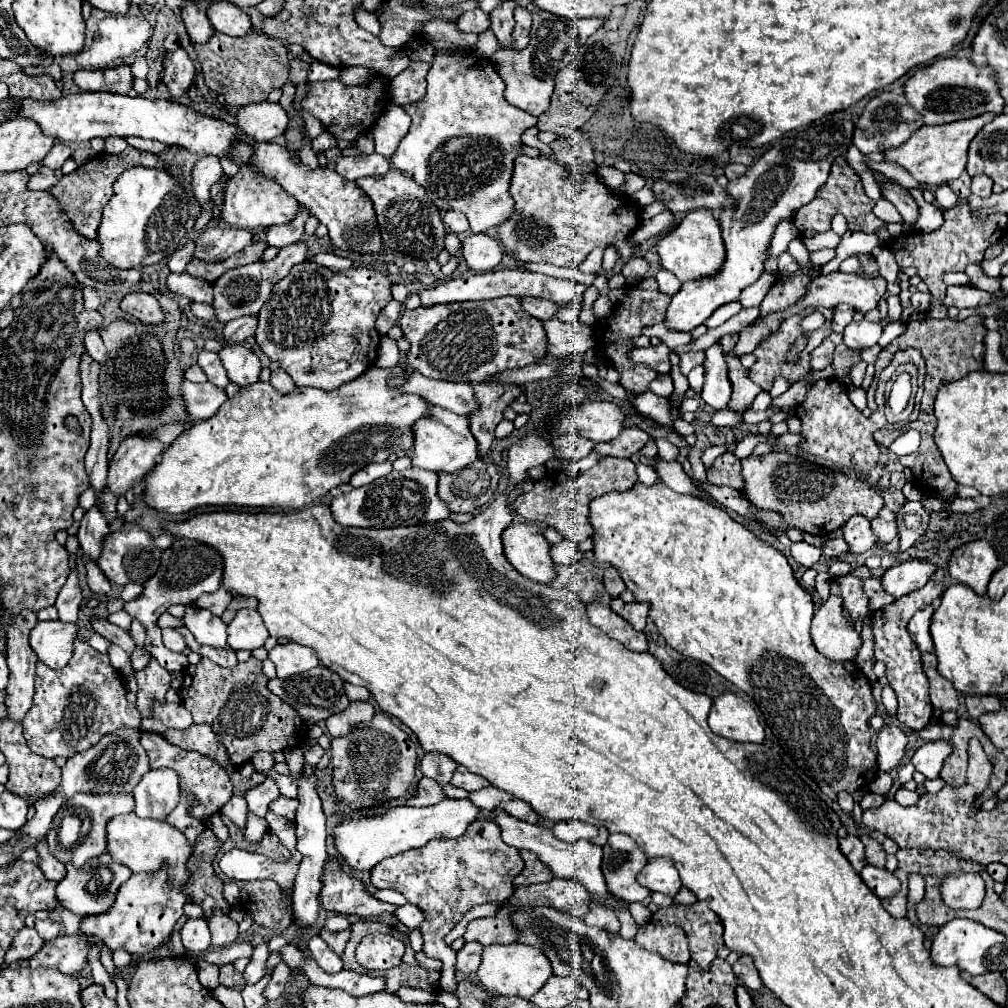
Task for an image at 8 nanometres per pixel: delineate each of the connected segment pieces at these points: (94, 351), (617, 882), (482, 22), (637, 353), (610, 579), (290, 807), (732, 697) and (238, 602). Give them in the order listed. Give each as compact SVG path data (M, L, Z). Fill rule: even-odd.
M91 330L91 332L85 336L85 350L87 350L87 354L89 354L91 358L95 358L97 362L103 362L103 360L105 360L107 350L105 350L105 346L103 346L97 330Z
M611 834L603 846L603 874L607 886L625 902L639 902L651 894L651 890L645 890L637 882L635 868L643 868L645 864L645 854L627 834Z
M475 8L471 12L461 14L461 18L457 20L457 28L461 32L475 32L475 34L479 34L479 32L489 28L489 16L483 10Z
M661 342L657 346L649 346L649 348L633 348L633 350L629 350L627 358L633 364L645 364L645 366L651 366L653 370L657 370L659 374L667 374L671 370L669 354L671 354L671 348Z
M607 568L607 570L605 570L605 574L603 574L603 584L605 584L605 590L607 590L613 598L617 598L617 596L621 596L621 592L625 592L625 582L621 580L621 576L619 576L619 572L617 572L615 568Z
M279 796L277 800L273 800L273 802L269 804L269 810L271 810L273 814L279 814L279 816L287 818L289 822L293 822L295 808L297 808L297 800L291 800L291 798L285 798L285 796Z
M725 692L713 700L709 726L715 734L735 742L761 744L765 740L765 730L753 706L733 692Z
M235 596L233 602L229 604L229 608L225 610L225 614L221 616L225 624L229 624L233 620L233 616L241 610L241 608L257 608L257 600L255 598L245 598L245 596Z

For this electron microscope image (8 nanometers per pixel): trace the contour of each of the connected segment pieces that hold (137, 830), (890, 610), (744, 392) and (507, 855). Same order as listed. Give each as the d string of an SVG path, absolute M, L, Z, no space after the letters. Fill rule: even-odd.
M135 812L119 814L117 818L109 820L107 826L107 852L113 860L119 864L125 864L131 872L155 872L161 868L163 862L169 862L169 880L183 888L185 876L189 876L189 870L185 868L187 858L191 856L193 848L187 844L181 830L167 824L165 820L147 820L139 818Z
M929 580L921 590L915 590L871 614L871 626L873 626L873 636L875 636L875 656L877 656L877 660L885 662L885 666L887 666L885 674L887 674L889 686L895 690L897 700L899 700L897 720L913 730L921 730L929 724L929 720L933 716L933 706L931 706L931 698L929 698L929 680L921 666L921 654L907 634L907 622L917 610L931 606L937 598L941 598L943 590L945 588L941 582Z
M729 356L725 360L727 360L727 366L729 366L729 380L733 384L733 396L731 396L731 402L729 402L729 410L745 412L747 406L753 402L753 398L761 392L761 388L749 380L747 372L743 370L743 366L737 358Z
M479 818L475 820L467 832L455 840L433 840L429 844L425 844L423 848L417 848L417 850L407 850L407 852L401 852L393 858L385 858L381 860L373 870L371 870L371 882L375 888L393 888L397 892L401 892L411 904L417 904L421 906L421 910L425 910L425 920L421 924L421 934L423 934L423 950L441 960L443 962L443 968L441 968L441 980L439 980L439 986L441 986L441 992L449 992L449 994L455 994L457 990L457 980L455 980L455 962L456 952L454 952L450 946L443 942L443 936L453 930L453 926L461 920L461 916L475 904L485 904L485 902L499 902L499 904L505 904L511 896L513 896L513 878L517 874L521 874L521 870L525 868L521 856L519 856L519 850L517 848L511 848L507 846L503 840L501 840L501 830L495 822L491 820L485 820L485 818Z

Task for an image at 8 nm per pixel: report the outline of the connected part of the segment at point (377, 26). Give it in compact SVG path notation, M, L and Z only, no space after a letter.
M361 6L355 10L355 20L361 28L378 36L381 32L381 23L375 14L363 10Z

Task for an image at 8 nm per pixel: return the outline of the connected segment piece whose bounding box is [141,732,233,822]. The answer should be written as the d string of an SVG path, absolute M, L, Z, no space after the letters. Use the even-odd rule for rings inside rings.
M141 732L141 746L145 746L151 768L171 768L177 772L177 776L181 778L181 792L195 798L195 802L189 806L189 814L193 818L197 818L201 822L209 820L233 796L233 792L231 792L233 786L231 786L227 772L213 758L203 756L199 752L183 750L175 744L169 744L161 734L153 734L153 732Z

